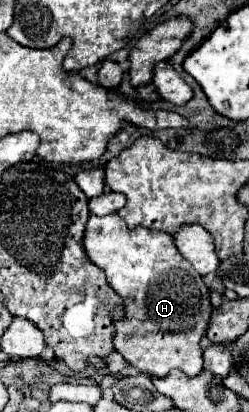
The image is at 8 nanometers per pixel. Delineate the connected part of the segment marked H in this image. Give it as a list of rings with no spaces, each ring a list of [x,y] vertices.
[[[115,212],[107,216],[89,216],[87,230],[85,230],[85,252],[107,276],[109,286],[121,296],[123,316],[115,316],[115,350],[135,368],[151,376],[167,376],[169,370],[179,368],[187,376],[197,376],[203,370],[203,350],[201,338],[207,332],[207,324],[211,318],[211,302],[209,302],[209,288],[203,282],[203,276],[191,268],[191,264],[179,254],[177,246],[173,244],[173,236],[163,230],[149,230],[149,228],[133,228],[129,230],[125,220]]]

